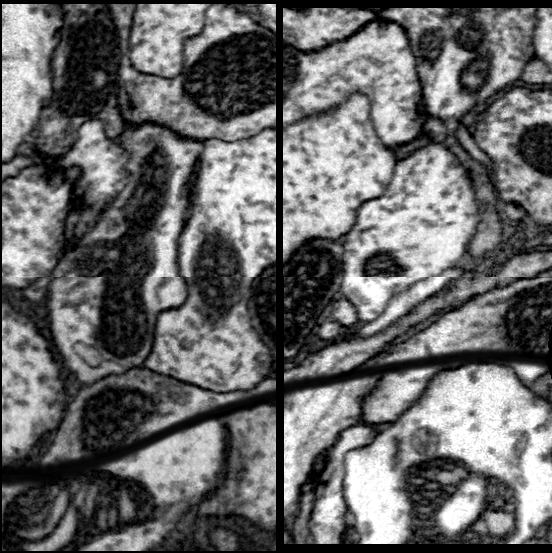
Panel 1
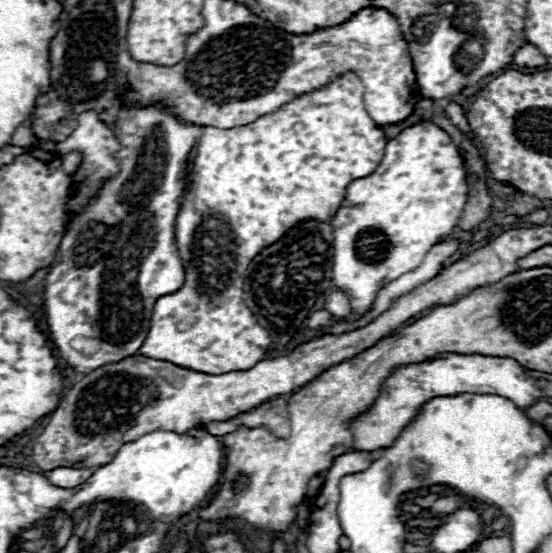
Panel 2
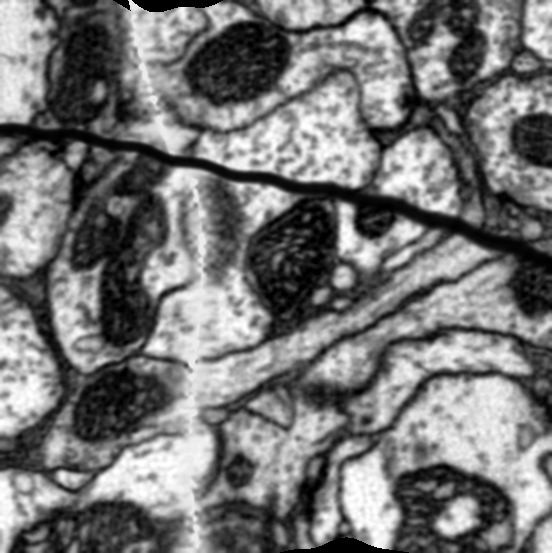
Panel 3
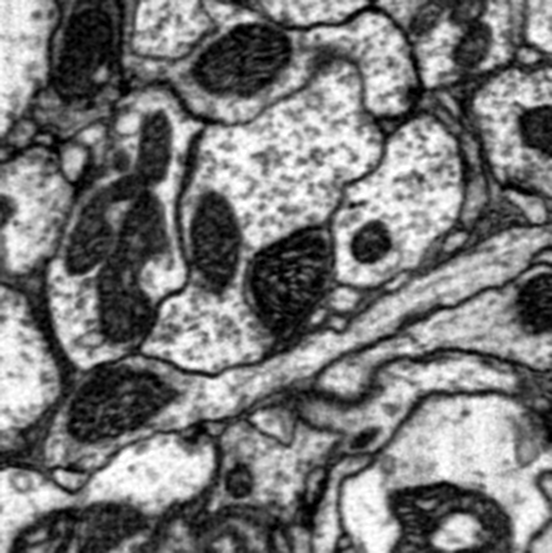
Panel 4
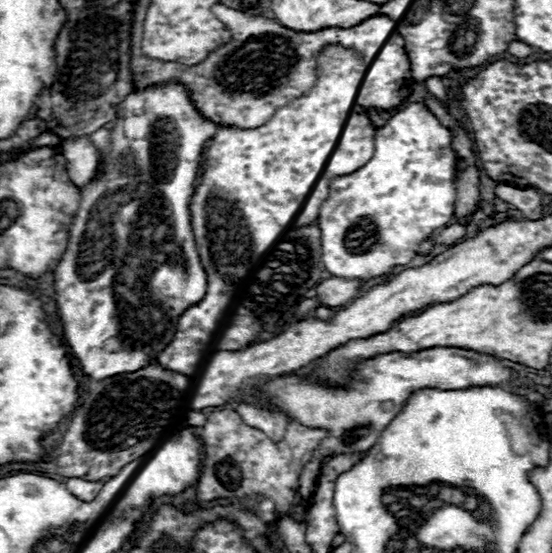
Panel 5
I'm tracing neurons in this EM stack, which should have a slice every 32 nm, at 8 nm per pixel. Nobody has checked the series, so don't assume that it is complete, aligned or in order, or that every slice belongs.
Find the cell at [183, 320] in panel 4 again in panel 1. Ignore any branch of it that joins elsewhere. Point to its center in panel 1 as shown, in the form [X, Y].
[253, 200]

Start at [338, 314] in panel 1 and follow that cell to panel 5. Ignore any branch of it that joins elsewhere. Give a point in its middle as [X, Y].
[335, 293]

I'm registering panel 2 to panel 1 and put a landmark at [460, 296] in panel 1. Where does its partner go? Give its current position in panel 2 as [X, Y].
[450, 288]

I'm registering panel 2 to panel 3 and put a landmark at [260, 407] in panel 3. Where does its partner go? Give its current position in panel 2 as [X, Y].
[259, 422]

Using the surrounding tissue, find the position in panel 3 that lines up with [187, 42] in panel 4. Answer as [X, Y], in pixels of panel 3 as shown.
[185, 42]

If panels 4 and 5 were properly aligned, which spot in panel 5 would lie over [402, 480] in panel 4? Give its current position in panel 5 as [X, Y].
[395, 476]

